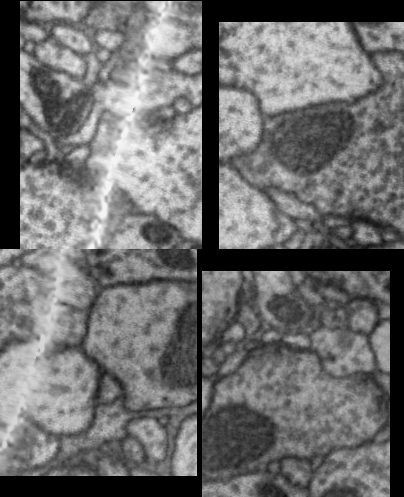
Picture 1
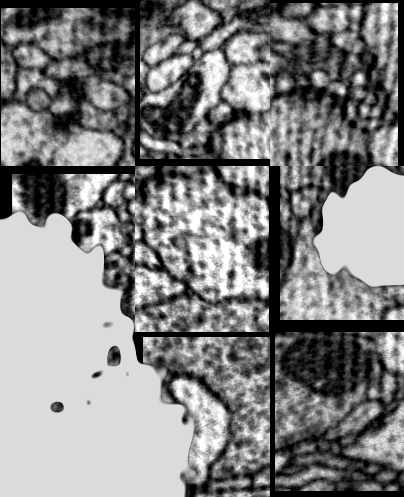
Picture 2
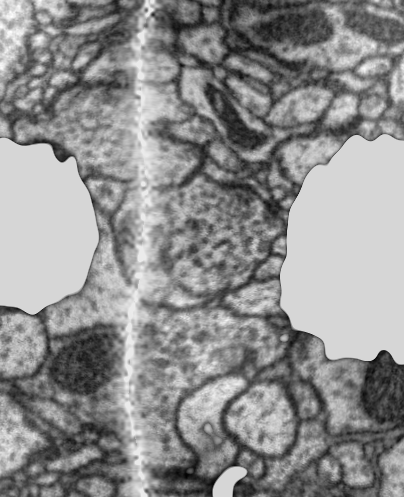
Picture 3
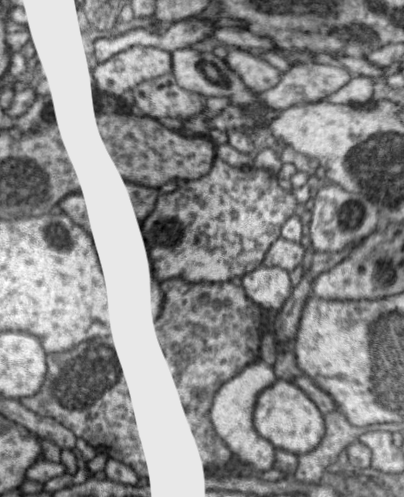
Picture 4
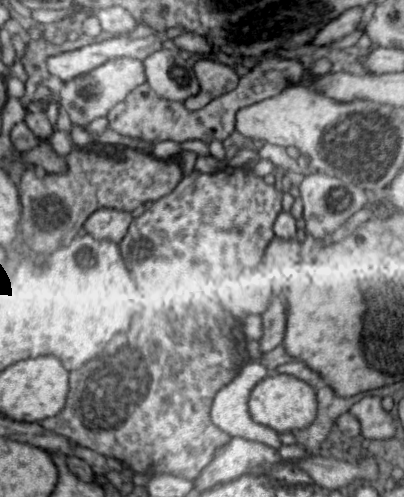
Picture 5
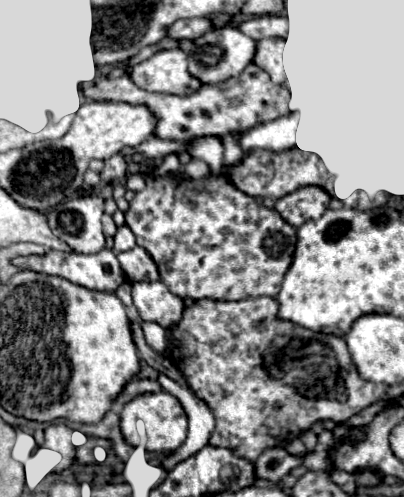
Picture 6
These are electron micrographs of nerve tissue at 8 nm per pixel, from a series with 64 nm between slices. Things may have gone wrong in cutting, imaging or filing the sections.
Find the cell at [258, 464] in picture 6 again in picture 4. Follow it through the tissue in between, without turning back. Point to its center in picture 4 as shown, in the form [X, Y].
[113, 469]

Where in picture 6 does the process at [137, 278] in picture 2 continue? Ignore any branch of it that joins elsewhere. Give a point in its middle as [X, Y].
[158, 303]

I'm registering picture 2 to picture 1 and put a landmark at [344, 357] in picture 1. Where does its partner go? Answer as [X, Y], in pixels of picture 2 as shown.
[252, 89]

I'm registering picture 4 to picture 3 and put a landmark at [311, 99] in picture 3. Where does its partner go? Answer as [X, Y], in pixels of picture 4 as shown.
[325, 75]

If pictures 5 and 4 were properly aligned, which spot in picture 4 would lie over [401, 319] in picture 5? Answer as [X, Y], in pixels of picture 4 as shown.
[402, 371]

